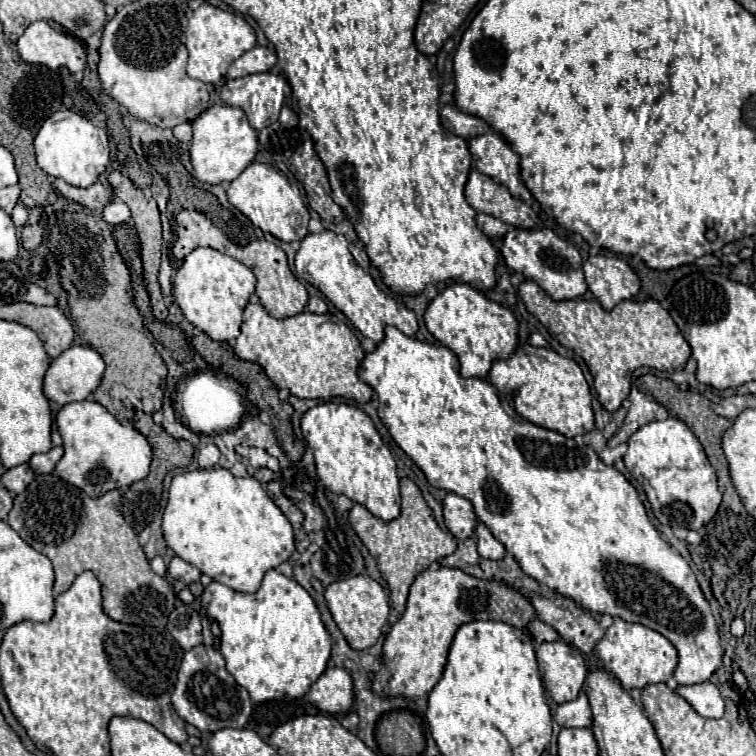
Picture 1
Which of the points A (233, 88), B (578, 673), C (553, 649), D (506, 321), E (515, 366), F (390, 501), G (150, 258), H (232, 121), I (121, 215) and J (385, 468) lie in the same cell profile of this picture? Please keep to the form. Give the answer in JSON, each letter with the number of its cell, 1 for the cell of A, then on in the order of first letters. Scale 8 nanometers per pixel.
{"A":1,"B":2,"C":2,"D":3,"E":4,"F":5,"G":6,"H":7,"I":8,"J":5}

